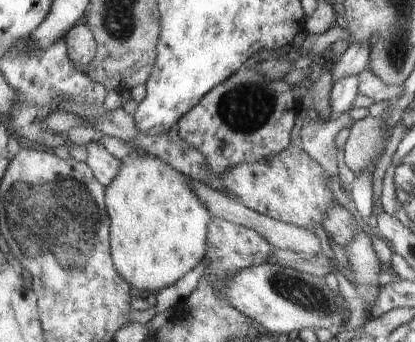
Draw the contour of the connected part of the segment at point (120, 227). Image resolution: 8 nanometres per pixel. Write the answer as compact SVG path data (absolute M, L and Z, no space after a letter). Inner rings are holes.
M160 156L124 158L118 176L106 188L106 202L112 218L114 262L130 286L158 294L208 256L210 226L216 216L194 190L192 180Z

